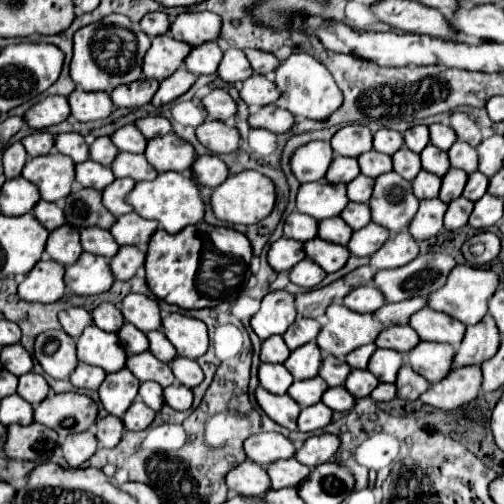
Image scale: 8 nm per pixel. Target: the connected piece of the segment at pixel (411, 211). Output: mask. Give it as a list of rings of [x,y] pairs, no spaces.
[[[388,172],[376,178],[374,196],[370,198],[372,222],[400,232],[418,212],[420,200],[412,192],[412,184],[396,172]]]

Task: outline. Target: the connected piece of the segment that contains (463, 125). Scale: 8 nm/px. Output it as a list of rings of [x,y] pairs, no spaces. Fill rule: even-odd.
[[[454,112],[450,116],[450,126],[454,128],[454,132],[458,134],[458,140],[464,140],[468,142],[470,146],[478,146],[482,142],[482,134],[480,134],[480,128],[474,120],[468,118],[468,114],[464,112]]]

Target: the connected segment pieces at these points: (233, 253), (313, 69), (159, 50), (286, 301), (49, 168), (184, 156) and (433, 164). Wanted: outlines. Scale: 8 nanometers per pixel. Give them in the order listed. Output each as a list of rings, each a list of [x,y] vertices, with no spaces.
[[[200,222],[178,234],[158,230],[148,244],[144,268],[148,286],[156,298],[186,310],[200,310],[234,302],[250,276],[250,260],[252,244],[242,232]]]
[[[296,52],[286,62],[282,62],[276,68],[276,80],[274,82],[276,82],[278,90],[282,92],[276,106],[290,110],[298,120],[304,120],[304,118],[324,120],[332,112],[336,112],[336,108],[342,106],[342,102],[344,102],[342,90],[336,86],[328,68],[306,52]]]
[[[168,34],[156,36],[152,40],[150,50],[146,52],[144,76],[146,78],[156,78],[156,80],[164,80],[164,78],[172,76],[184,64],[190,50],[192,50],[190,44],[174,40]]]
[[[278,290],[264,296],[260,310],[252,316],[250,326],[262,338],[270,338],[274,334],[284,334],[296,320],[296,306],[294,296]]]
[[[60,152],[28,158],[22,176],[40,188],[40,196],[46,202],[64,200],[72,192],[76,180],[76,162]]]
[[[176,134],[148,140],[144,154],[158,172],[188,172],[196,160],[194,146]]]
[[[428,144],[426,150],[422,150],[422,166],[424,170],[436,174],[436,176],[444,176],[450,170],[450,158],[444,150],[436,148],[434,144]]]

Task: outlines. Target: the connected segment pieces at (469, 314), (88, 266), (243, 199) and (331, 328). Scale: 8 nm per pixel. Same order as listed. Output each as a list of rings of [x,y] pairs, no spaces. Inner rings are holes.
[[[460,264],[454,268],[454,272],[450,272],[450,280],[446,282],[446,286],[430,296],[428,306],[438,312],[450,314],[452,318],[460,320],[466,326],[472,326],[472,324],[478,324],[488,312],[488,300],[498,290],[498,284],[500,280],[492,270],[484,270],[484,268],[470,266],[470,264]]]
[[[84,252],[78,264],[66,266],[66,290],[78,296],[108,292],[114,284],[110,260]]]
[[[246,170],[240,172],[236,176],[228,176],[214,192],[212,192],[212,210],[216,214],[216,218],[230,222],[230,224],[258,224],[260,220],[264,220],[276,204],[276,186],[274,182],[254,170]]]
[[[330,304],[328,322],[322,326],[316,342],[324,352],[346,358],[352,350],[372,344],[382,332],[382,324],[372,314],[358,314],[342,304]]]

